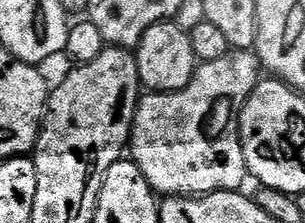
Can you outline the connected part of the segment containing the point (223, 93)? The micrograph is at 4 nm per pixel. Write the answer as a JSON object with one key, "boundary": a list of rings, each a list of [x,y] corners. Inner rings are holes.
{"boundary":[[[229,50],[226,57],[218,57],[218,61],[200,63],[192,79],[181,89],[181,91],[169,91],[167,93],[148,93],[141,98],[137,109],[136,119],[132,122],[132,137],[130,140],[130,158],[132,162],[142,169],[142,177],[151,185],[152,190],[160,197],[195,197],[197,195],[209,195],[215,191],[240,191],[243,188],[244,179],[249,178],[246,157],[240,140],[240,110],[250,97],[250,93],[256,88],[262,79],[262,64],[252,51]]]}

